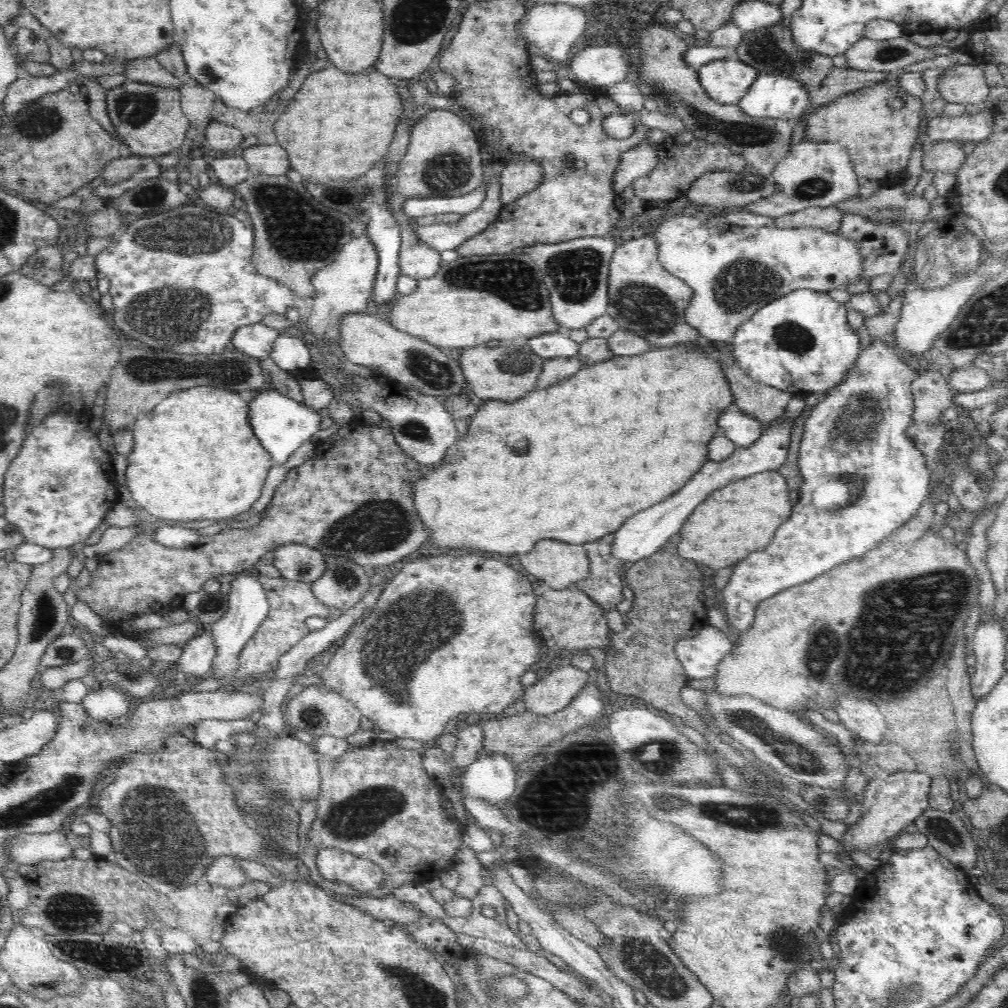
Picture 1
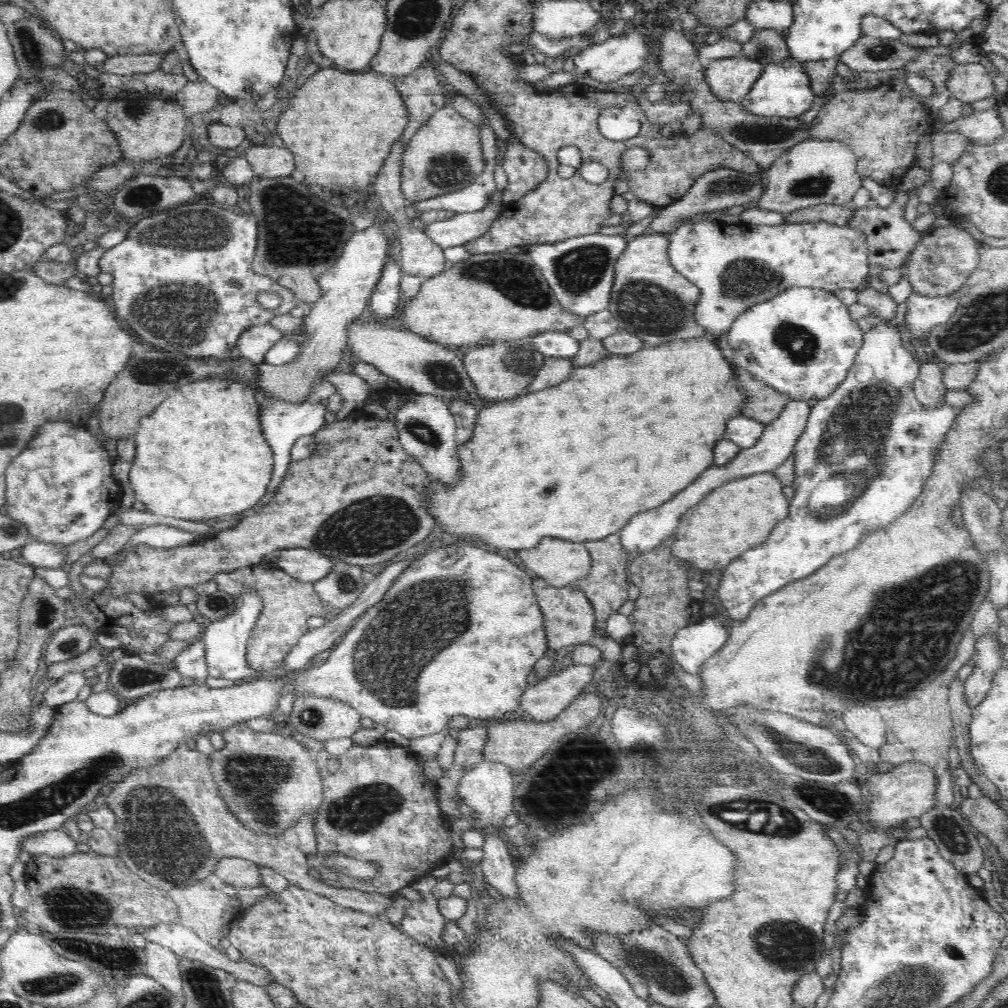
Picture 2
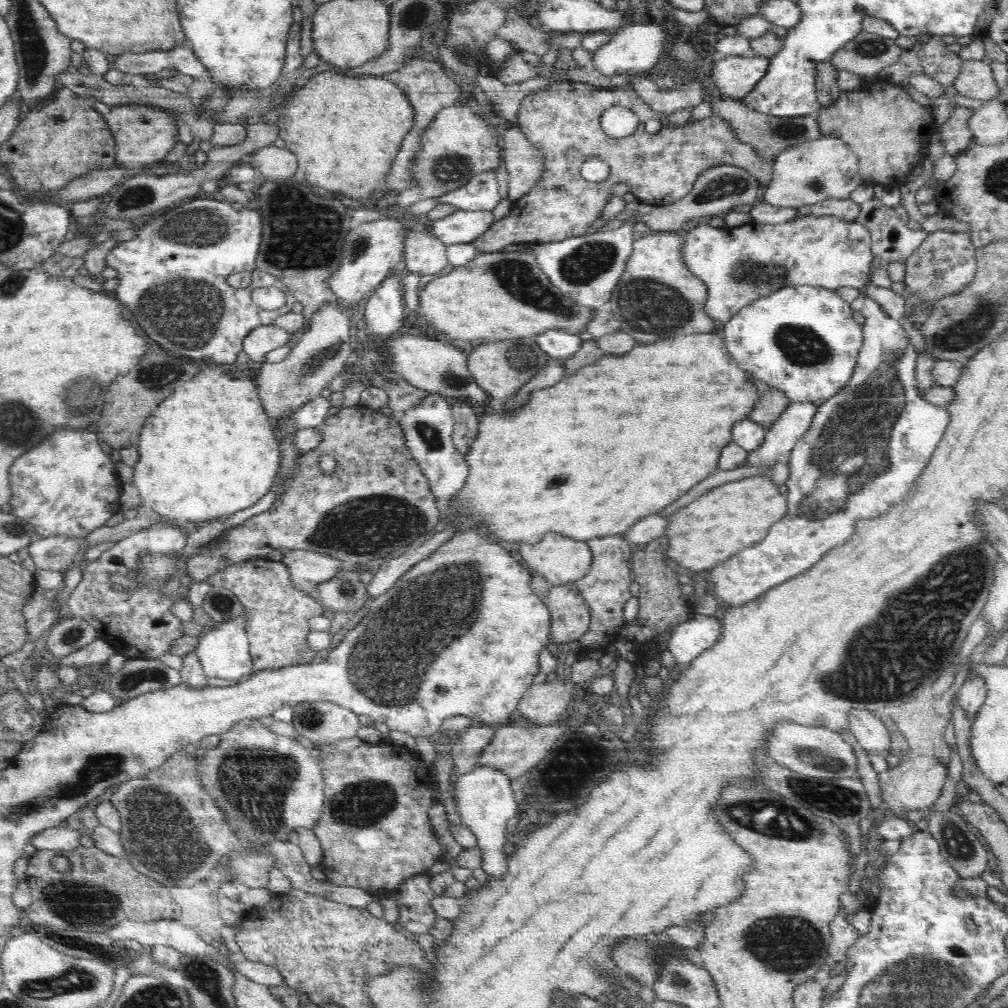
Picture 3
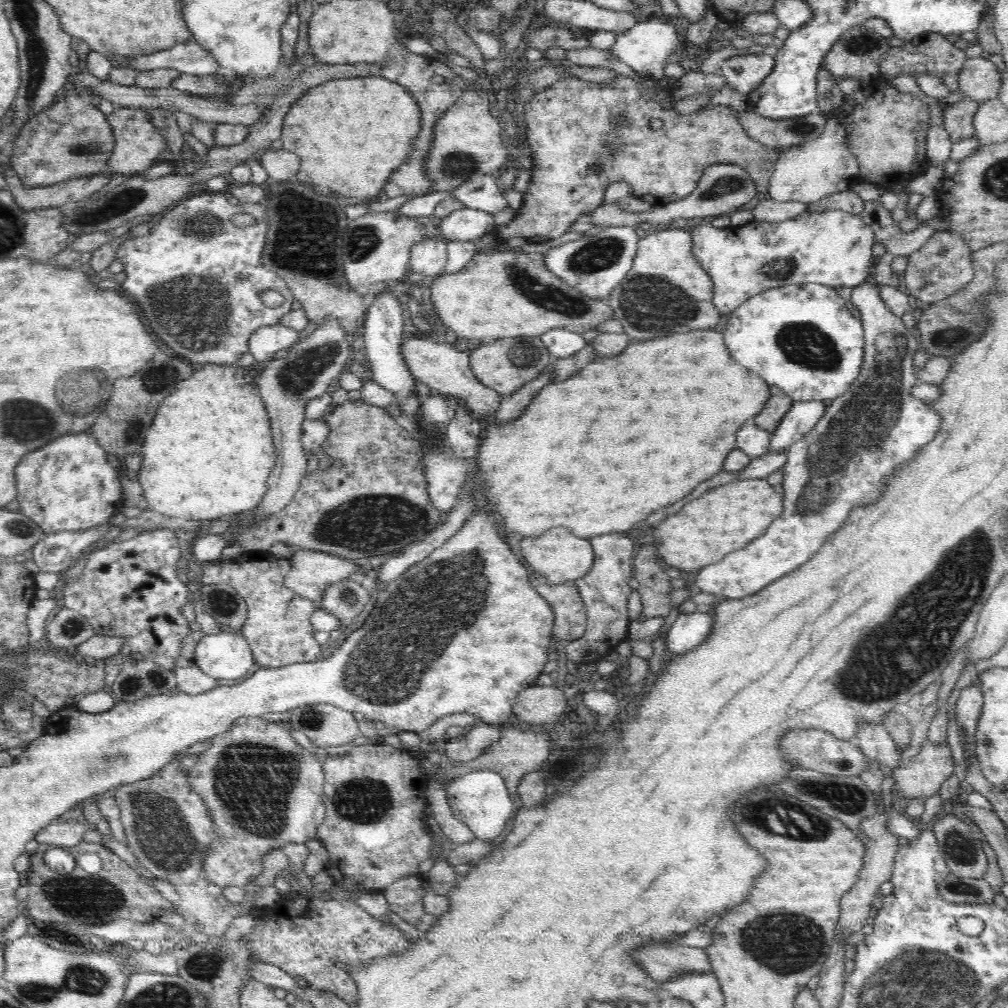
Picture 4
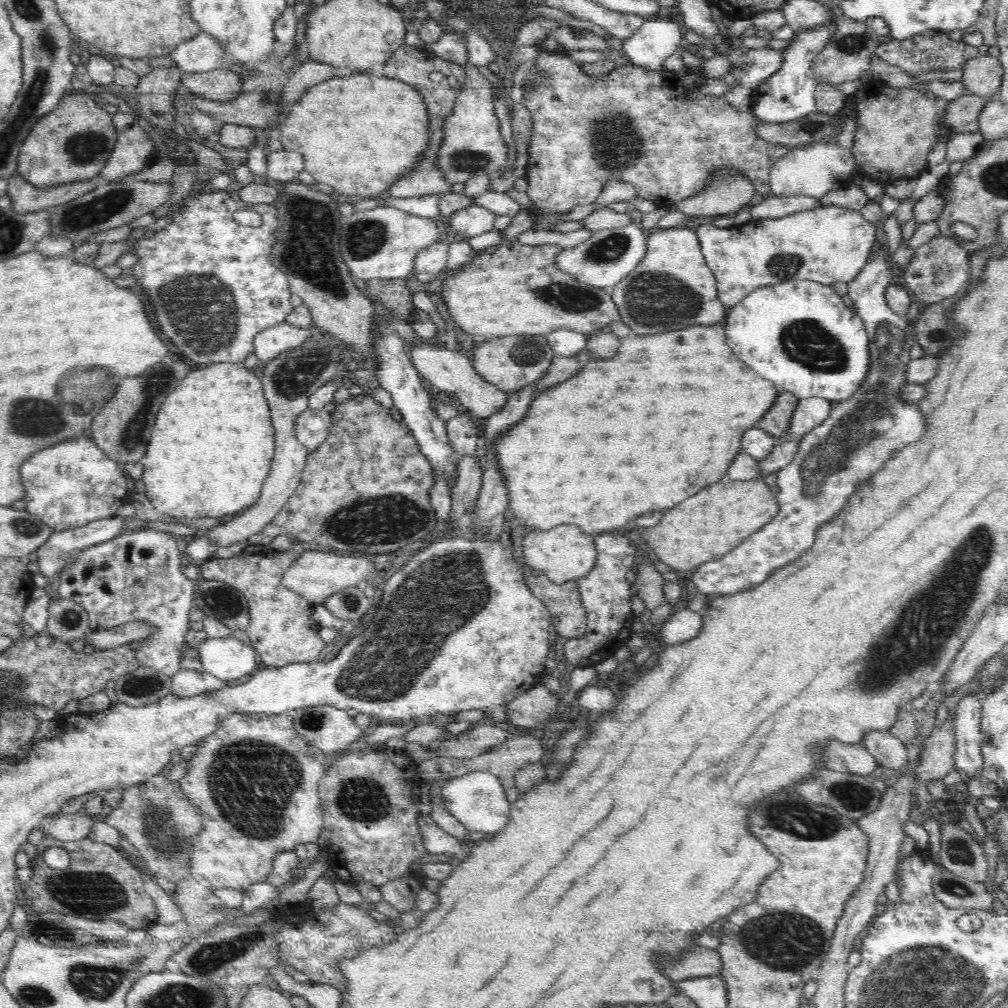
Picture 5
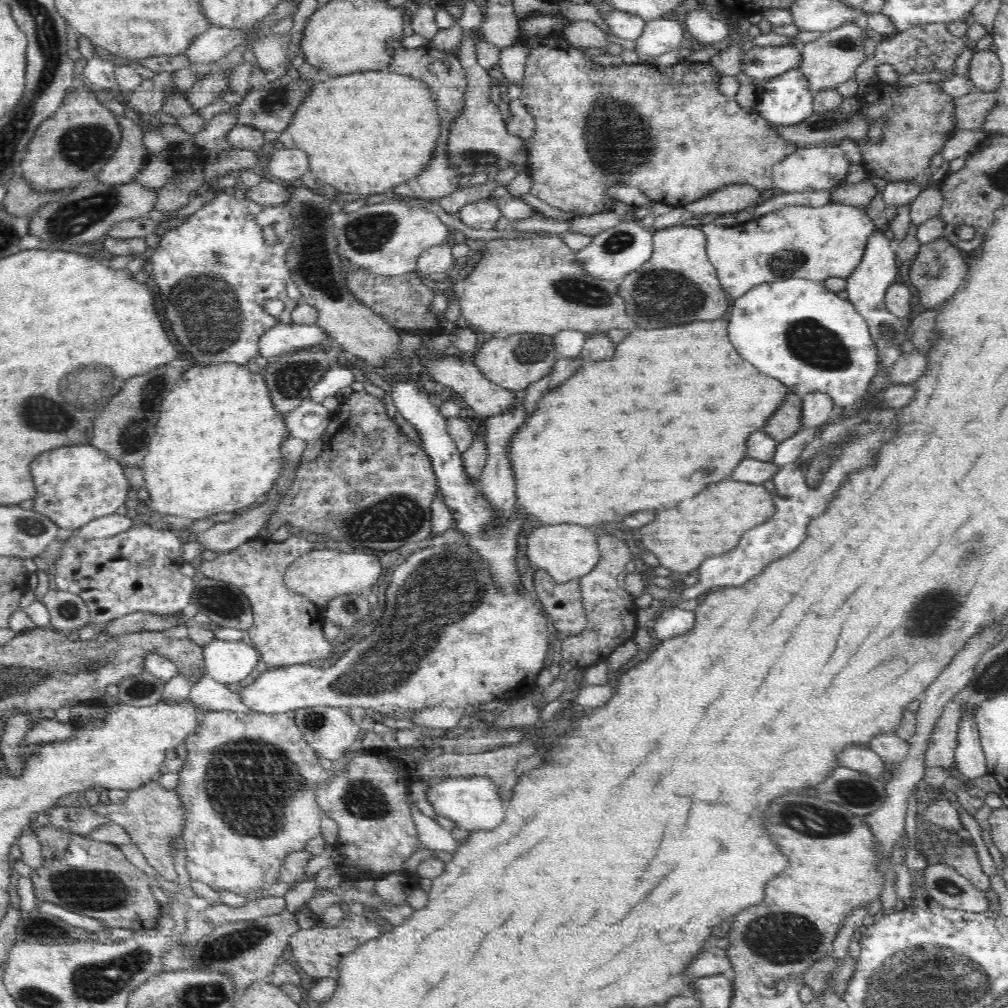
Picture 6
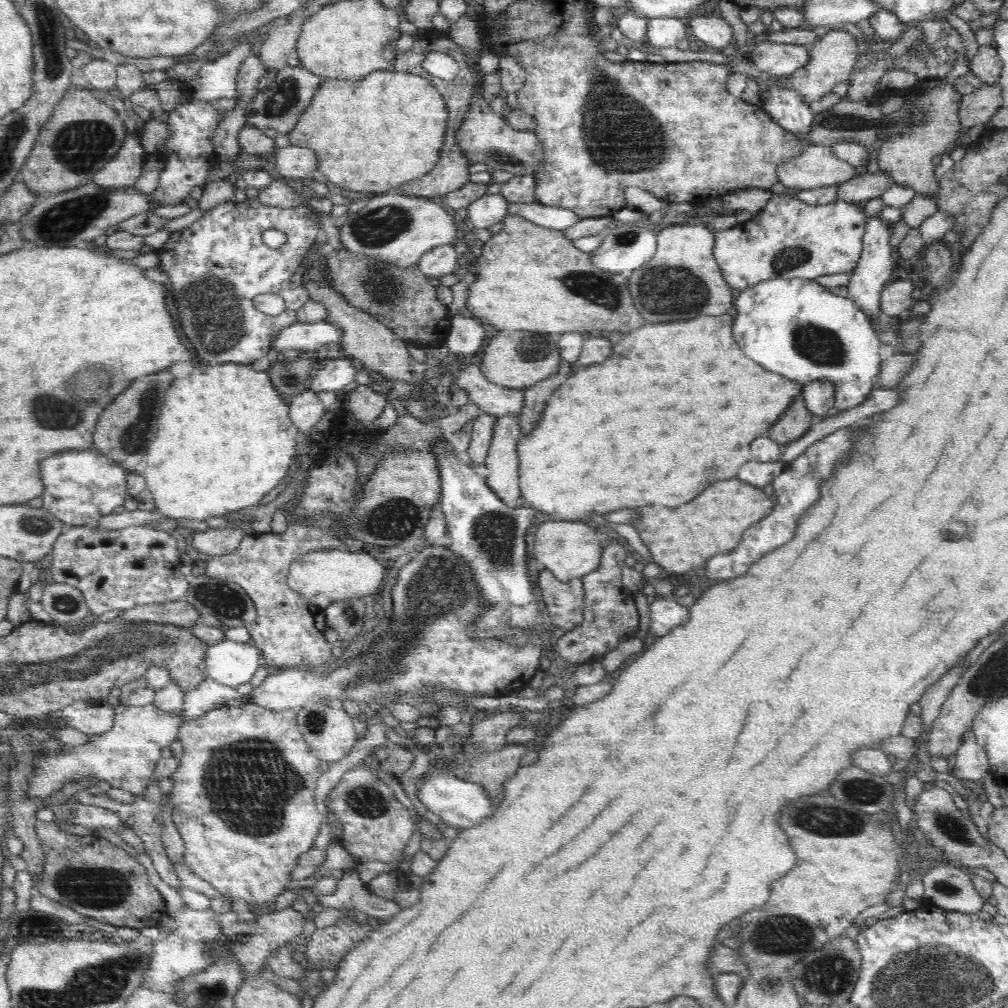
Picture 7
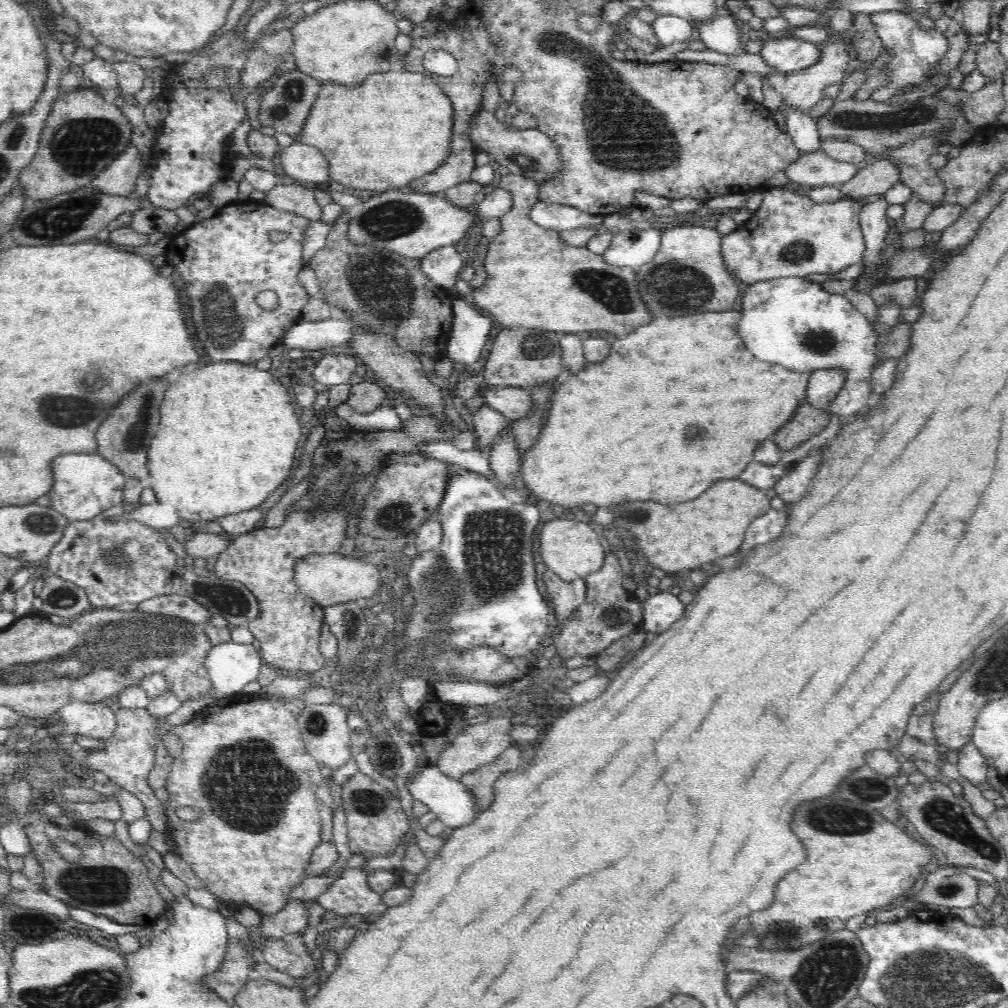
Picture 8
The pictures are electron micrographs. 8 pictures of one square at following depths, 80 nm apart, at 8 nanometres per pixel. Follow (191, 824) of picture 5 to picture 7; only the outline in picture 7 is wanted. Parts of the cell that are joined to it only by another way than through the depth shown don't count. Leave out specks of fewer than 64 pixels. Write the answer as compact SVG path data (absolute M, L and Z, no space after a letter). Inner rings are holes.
M150 786L145 790L144 798L138 797L136 795L132 803L121 803L108 798L107 794L99 793L98 795L91 795L86 790L85 791L77 791L75 794L75 798L77 802L88 806L97 806L98 808L110 810L118 817L120 817L120 821L123 825L130 826L132 831L136 834L136 836L142 839L142 844L144 844L144 848L146 849L146 856L150 858L156 872L160 875L160 879L164 881L170 887L179 891L181 886L181 882L178 879L176 871L174 871L174 867L169 866L168 857L166 856L166 852L164 849L164 844L161 842L162 837L162 828L164 826L164 822L162 819L162 802L164 802L165 796L162 795L162 791L159 787Z

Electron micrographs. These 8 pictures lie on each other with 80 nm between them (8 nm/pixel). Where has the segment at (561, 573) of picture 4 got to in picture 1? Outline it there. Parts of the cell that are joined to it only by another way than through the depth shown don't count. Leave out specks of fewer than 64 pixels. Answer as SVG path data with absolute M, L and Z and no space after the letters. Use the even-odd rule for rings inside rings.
M542 539L533 549L518 558L530 574L543 580L550 588L562 590L590 574L588 553L582 544Z

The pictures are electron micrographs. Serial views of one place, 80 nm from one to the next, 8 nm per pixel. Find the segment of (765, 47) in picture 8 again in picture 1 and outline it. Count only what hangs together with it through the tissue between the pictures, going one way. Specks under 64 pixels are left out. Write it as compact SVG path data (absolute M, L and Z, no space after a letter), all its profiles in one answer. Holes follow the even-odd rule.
M736 57L711 60L698 71L706 94L720 104L734 104L746 94L759 72Z

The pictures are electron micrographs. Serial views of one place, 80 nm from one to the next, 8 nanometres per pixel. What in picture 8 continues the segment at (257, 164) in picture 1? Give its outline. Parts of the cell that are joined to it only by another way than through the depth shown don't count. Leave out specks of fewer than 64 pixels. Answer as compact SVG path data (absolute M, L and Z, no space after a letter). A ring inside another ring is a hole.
M294 142L280 150L280 166L286 180L312 186L330 184L328 163L321 150L302 142Z

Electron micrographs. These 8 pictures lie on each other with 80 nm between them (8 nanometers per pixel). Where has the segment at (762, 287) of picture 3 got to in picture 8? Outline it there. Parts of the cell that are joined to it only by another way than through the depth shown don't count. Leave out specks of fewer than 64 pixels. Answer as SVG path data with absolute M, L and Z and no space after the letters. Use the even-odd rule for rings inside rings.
M780 185L766 189L754 216L738 230L721 235L722 255L726 267L747 285L773 278L840 272L860 261L866 250L865 238L861 231L860 210L861 203L857 199L844 197L836 202L816 204L806 196L803 187L794 190L794 186Z

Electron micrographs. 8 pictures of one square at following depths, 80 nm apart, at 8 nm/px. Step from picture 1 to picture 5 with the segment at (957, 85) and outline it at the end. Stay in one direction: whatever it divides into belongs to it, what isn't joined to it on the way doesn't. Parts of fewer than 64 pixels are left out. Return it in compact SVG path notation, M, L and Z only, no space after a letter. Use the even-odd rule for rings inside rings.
M978 55L967 60L963 66L961 82L965 92L974 96L996 97L1002 82L1003 66L1000 59L985 55Z

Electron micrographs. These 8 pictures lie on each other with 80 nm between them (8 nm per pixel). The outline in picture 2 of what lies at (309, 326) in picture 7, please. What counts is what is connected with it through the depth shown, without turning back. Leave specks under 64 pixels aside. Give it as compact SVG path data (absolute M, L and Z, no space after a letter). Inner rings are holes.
M269 322L252 325L250 329L242 332L236 348L240 351L243 359L258 366L264 362L268 350L285 336L286 334L274 328Z

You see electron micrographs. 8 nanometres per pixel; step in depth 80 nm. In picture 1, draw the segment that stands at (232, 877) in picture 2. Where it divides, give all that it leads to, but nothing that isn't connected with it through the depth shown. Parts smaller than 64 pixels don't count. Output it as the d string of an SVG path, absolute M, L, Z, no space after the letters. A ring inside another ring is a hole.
M230 856L214 858L209 867L205 870L204 880L210 883L212 887L226 887L236 889L244 884L248 884L248 877L236 863L236 858Z

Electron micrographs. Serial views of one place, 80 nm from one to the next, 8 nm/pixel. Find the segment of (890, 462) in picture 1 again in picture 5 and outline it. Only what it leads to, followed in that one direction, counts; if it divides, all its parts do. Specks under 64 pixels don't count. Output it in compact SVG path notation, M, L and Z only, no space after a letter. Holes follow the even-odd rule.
M876 252L868 264L862 266L858 276L848 282L847 294L852 299L856 314L865 323L866 333L870 338L870 370L865 381L857 392L848 401L840 402L830 411L829 417L820 423L816 428L807 432L799 440L798 449L794 458L788 466L777 472L777 486L779 493L776 495L779 511L778 516L772 518L762 530L746 538L738 548L724 554L720 560L704 562L697 569L691 578L692 582L702 594L738 594L738 590L748 590L750 586L758 586L758 582L764 582L778 566L786 566L786 562L794 562L802 550L808 550L814 544L814 534L818 532L818 526L822 522L830 522L846 502L832 502L832 500L846 500L850 494L854 494L854 488L862 478L870 478L874 470L880 470L886 464L886 458L898 450L898 446L906 446L906 442L918 442L922 434L926 434L926 420L922 414L918 414L918 406L904 402L900 397L902 386L907 383L906 372L911 362L910 350L917 343L915 332L912 330L912 323L905 316L897 315L885 299L885 290L891 284L892 270L888 266L888 252Z

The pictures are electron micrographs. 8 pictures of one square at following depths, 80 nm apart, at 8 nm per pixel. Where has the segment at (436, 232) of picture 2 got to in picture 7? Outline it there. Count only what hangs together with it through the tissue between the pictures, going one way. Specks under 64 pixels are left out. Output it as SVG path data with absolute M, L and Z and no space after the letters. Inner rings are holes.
M501 193L483 196L466 207L468 220L476 229L487 229L507 216L508 203Z

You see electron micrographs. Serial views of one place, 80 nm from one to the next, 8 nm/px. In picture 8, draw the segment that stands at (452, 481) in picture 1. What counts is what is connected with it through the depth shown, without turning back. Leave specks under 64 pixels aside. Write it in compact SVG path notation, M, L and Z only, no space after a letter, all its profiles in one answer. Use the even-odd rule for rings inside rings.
M708 312L696 316L682 318L656 318L654 322L634 330L626 338L610 338L611 352L600 364L586 365L582 374L573 374L565 379L556 389L550 402L548 420L542 427L537 443L530 447L521 461L522 482L530 495L537 498L541 505L556 504L566 506L566 510L582 508L584 504L594 504L598 508L610 506L610 502L634 502L634 500L654 500L662 504L678 504L690 498L700 496L714 482L724 479L738 479L753 460L752 450L762 441L770 439L776 430L788 424L801 405L807 402L807 388L810 372L788 372L782 366L762 362L754 358L742 344L740 336L736 336L736 322L740 320L740 312Z

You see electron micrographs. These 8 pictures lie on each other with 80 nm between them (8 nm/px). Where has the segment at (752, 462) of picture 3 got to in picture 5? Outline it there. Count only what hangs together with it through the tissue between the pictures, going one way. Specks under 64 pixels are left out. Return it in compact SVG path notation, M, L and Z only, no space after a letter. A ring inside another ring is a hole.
M824 398L798 399L797 409L794 410L792 421L789 422L788 433L777 439L777 442L782 444L788 440L801 439L807 432L823 423L832 410L832 402Z

